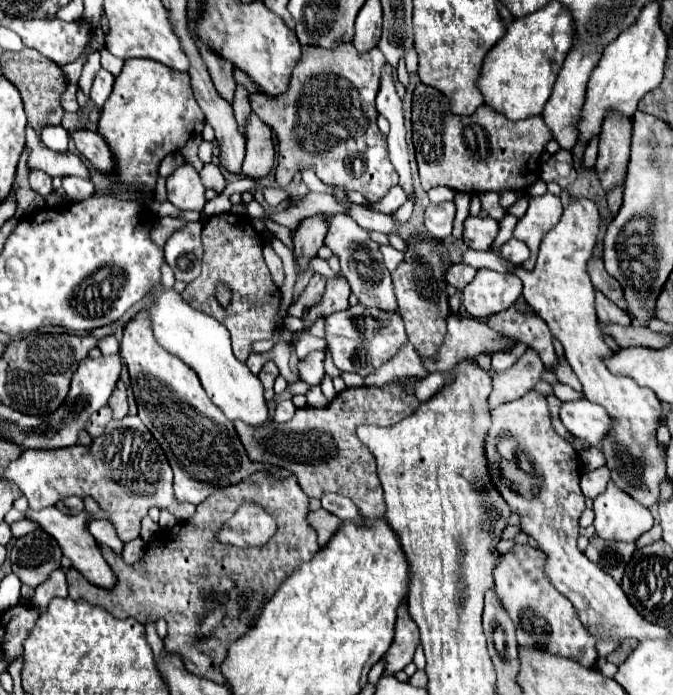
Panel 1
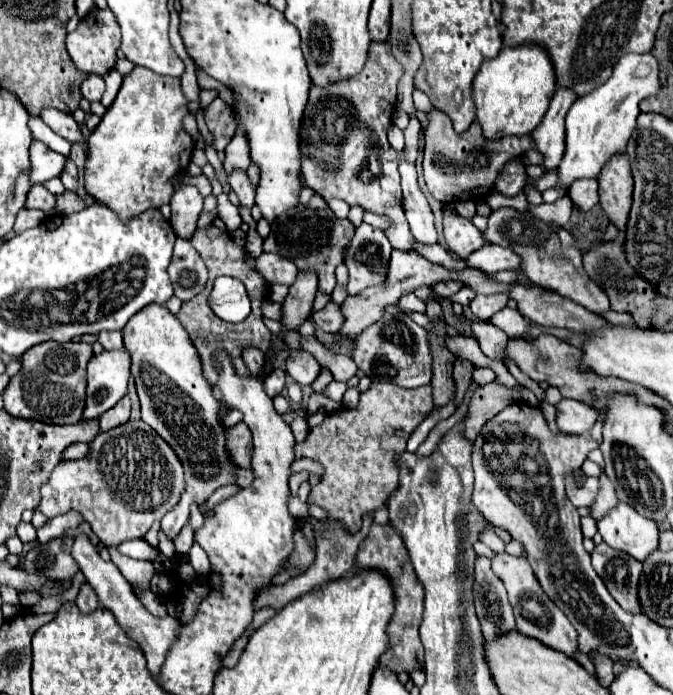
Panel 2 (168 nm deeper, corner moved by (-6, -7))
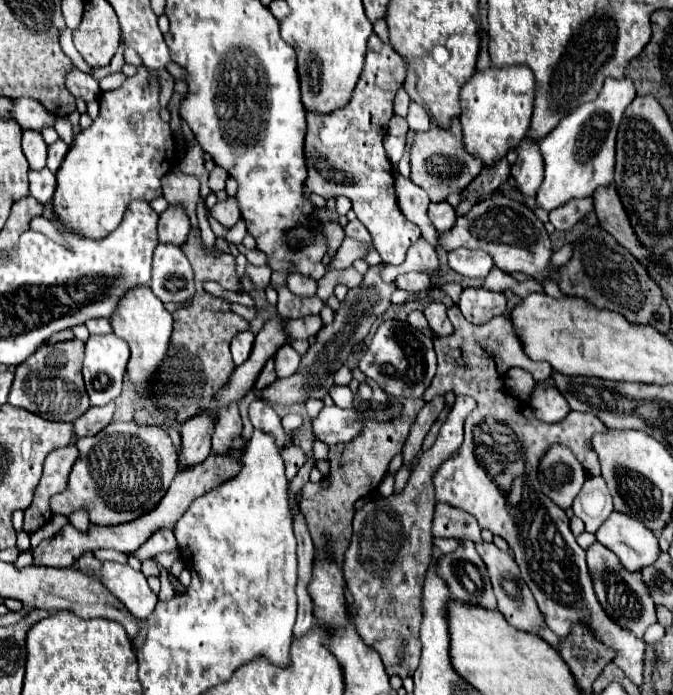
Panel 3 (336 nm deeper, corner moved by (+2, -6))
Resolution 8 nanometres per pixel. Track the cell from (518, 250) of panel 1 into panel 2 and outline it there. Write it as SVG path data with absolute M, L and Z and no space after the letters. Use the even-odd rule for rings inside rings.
M483 246L477 252L469 254L465 258L467 266L477 268L485 274L495 274L499 270L509 270L509 268L519 268L519 256L511 252L509 248L499 248L499 246Z

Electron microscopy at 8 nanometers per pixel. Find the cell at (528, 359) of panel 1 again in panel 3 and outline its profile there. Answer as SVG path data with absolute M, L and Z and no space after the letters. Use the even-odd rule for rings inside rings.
M461 395L443 421L431 449L427 449L411 471L405 489L387 499L377 497L365 503L353 519L353 539L345 551L343 575L355 599L355 629L367 647L381 655L387 675L411 677L419 665L421 641L421 589L427 565L433 555L431 521L435 511L433 475L451 453L463 443L465 417L475 409L475 399Z

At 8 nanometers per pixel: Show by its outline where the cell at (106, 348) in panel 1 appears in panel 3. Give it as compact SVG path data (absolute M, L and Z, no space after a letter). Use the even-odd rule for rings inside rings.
M91 319L85 325L91 335L109 335L111 333L111 323L107 319Z

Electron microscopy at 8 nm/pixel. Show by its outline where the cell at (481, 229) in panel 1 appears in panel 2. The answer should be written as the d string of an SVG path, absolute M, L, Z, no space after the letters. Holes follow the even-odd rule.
M449 206L443 208L443 226L445 226L445 240L449 248L461 258L469 256L471 252L487 244L483 240L481 230L477 230L469 220L453 212Z

